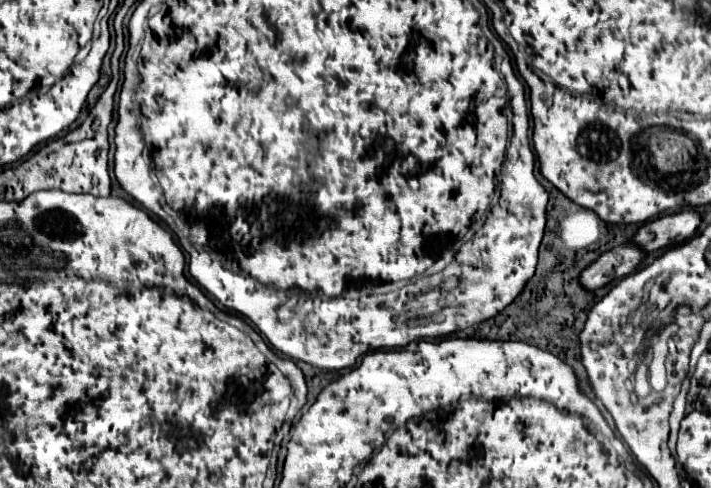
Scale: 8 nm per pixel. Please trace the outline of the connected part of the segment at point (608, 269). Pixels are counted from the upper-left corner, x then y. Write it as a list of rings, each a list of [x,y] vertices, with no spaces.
[[[619,245],[603,253],[597,261],[587,265],[579,275],[579,285],[587,291],[595,291],[611,283],[613,279],[625,277],[635,271],[645,253],[637,245]]]

